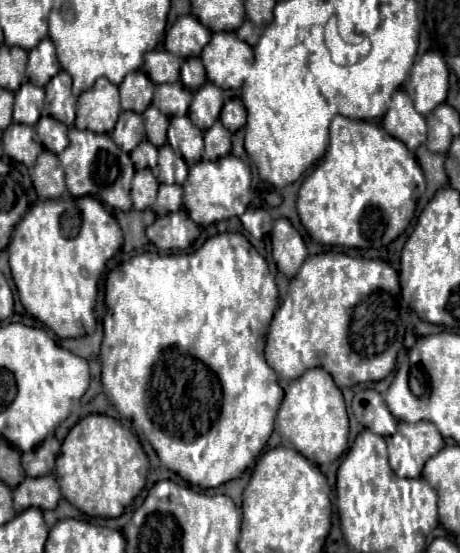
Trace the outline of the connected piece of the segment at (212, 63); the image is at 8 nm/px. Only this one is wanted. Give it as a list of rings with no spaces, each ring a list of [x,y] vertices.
[[[214,32],[200,54],[208,80],[218,88],[240,88],[246,80],[254,54],[234,32]]]

